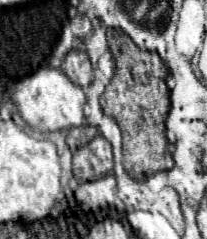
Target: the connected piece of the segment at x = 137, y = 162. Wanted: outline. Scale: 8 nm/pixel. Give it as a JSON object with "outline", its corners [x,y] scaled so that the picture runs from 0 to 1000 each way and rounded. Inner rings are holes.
{"outline":[[[546,117],[517,126],[527,201],[546,218],[556,297],[536,343],[507,364],[507,393],[488,418],[488,444],[507,477],[546,485],[594,552],[594,695],[652,753],[700,753],[749,720],[826,711],[836,703],[836,653],[816,644],[807,569],[797,569],[797,494],[816,477],[816,368],[797,351],[797,268],[739,259],[739,234],[720,218],[681,218],[652,176],[594,134]],[[662,259],[710,259],[739,293],[739,318],[710,351],[662,351],[643,335],[643,276]]]}

